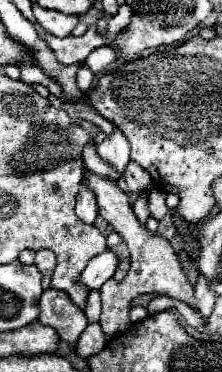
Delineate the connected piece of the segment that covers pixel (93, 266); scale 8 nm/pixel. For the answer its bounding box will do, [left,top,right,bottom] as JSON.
[79,250,117,290]

